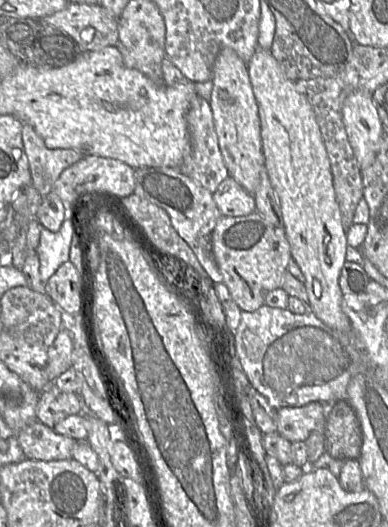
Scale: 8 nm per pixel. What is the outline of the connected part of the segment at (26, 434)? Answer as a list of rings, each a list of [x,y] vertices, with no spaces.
[[[38,420],[17,433],[16,437],[26,459],[40,461],[72,458],[72,450],[77,442]]]

